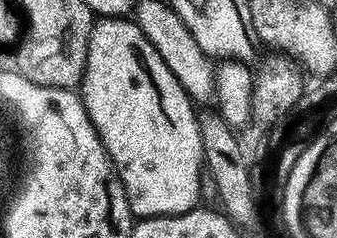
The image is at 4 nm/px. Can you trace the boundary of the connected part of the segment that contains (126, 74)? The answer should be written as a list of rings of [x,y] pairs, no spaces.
[[[126,17],[95,20],[90,32],[86,73],[82,77],[80,96],[98,138],[110,156],[118,180],[122,182],[122,190],[126,193],[130,212],[135,218],[175,217],[177,213],[186,213],[199,204],[198,192],[202,189],[202,177],[204,179],[199,114],[194,114],[195,106],[180,87],[176,75],[168,71],[156,47],[148,43],[133,20]]]

